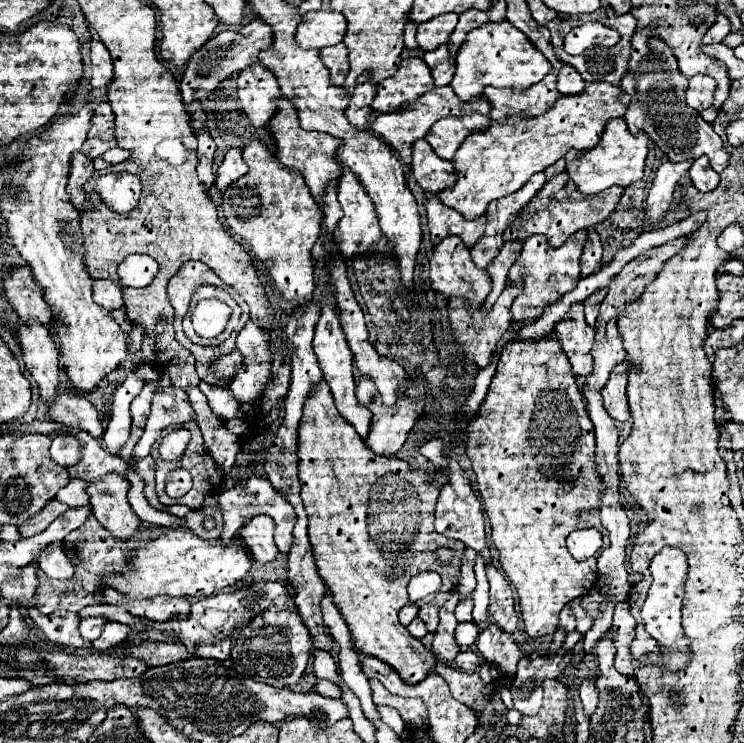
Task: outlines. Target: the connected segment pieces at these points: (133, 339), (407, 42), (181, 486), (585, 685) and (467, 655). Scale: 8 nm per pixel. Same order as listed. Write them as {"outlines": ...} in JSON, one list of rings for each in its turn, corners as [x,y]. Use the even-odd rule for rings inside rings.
{"outlines":[[[[133,326],[129,332],[129,348],[135,352],[141,352],[141,340],[143,340],[145,330],[141,330],[139,326]]],[[[407,21],[404,27],[404,45],[407,49],[414,49],[418,47],[416,42],[417,25],[413,22]]],[[[177,468],[173,472],[169,472],[167,476],[167,484],[165,484],[165,492],[171,498],[181,498],[191,489],[191,475],[183,468]]],[[[585,678],[579,684],[579,696],[581,702],[585,706],[585,712],[593,714],[595,706],[597,706],[597,686],[595,686],[595,678]]],[[[463,650],[463,652],[459,652],[457,658],[455,658],[455,666],[457,666],[459,670],[473,672],[473,670],[477,670],[477,668],[481,666],[481,656],[475,654],[473,650]]]]}

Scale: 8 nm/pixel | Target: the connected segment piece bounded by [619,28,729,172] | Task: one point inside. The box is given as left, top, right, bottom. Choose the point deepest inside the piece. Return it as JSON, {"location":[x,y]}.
{"location":[657,89]}

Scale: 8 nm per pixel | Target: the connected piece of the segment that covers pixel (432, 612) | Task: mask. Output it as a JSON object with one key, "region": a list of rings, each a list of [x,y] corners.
{"region":[[[439,592],[429,604],[419,610],[419,618],[427,624],[427,630],[433,634],[439,623],[439,608],[451,597],[451,592]]]}

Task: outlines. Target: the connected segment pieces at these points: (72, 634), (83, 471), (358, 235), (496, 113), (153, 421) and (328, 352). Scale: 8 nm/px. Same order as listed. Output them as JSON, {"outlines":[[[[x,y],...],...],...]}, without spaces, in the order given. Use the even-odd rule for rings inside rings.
{"outlines":[[[[31,608],[27,610],[27,616],[41,628],[45,638],[49,642],[71,646],[71,648],[89,648],[91,642],[83,640],[79,634],[79,614],[67,612],[67,610],[55,610],[49,616],[43,616],[39,610]]],[[[67,428],[67,434],[77,434],[79,442],[83,442],[83,451],[79,462],[68,468],[71,478],[79,478],[88,481],[102,478],[113,472],[125,477],[128,474],[129,467],[119,457],[105,452],[101,444],[89,436],[81,428]]],[[[343,166],[343,174],[341,174],[341,182],[339,182],[339,204],[341,204],[345,214],[343,214],[343,218],[341,218],[339,226],[337,226],[335,238],[341,244],[343,256],[347,256],[347,258],[361,256],[361,254],[367,252],[367,248],[371,244],[375,244],[379,240],[381,228],[379,228],[377,212],[375,212],[375,206],[373,206],[371,198],[367,196],[365,188],[361,186],[361,182],[357,180],[357,176],[351,172],[349,166]]],[[[549,72],[541,82],[533,84],[527,90],[517,88],[485,88],[485,98],[489,100],[491,118],[495,122],[505,122],[517,112],[535,118],[545,114],[557,100],[557,72]]],[[[173,386],[165,388],[165,394],[161,390],[157,390],[151,400],[151,414],[147,420],[145,434],[141,436],[141,440],[137,444],[135,458],[139,460],[151,452],[151,446],[159,438],[163,428],[167,428],[169,424],[183,424],[183,422],[189,422],[195,418],[197,418],[195,410],[193,410],[185,390],[173,388]]],[[[323,304],[323,314],[319,318],[317,330],[315,330],[315,338],[313,338],[313,350],[319,358],[319,368],[323,370],[323,376],[331,388],[331,394],[335,398],[335,406],[339,410],[339,414],[353,424],[353,428],[357,430],[357,434],[361,436],[361,440],[365,440],[365,436],[369,434],[369,424],[371,424],[371,412],[367,408],[363,408],[355,396],[355,380],[353,380],[353,356],[349,352],[347,340],[341,332],[341,324],[337,320],[337,308],[333,304]]]]}

